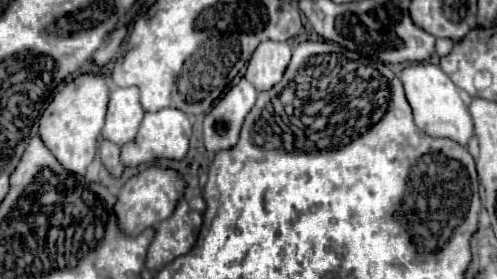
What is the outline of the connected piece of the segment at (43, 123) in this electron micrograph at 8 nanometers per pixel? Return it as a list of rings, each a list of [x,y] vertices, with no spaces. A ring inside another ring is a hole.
[[[83,73],[71,83],[63,85],[43,111],[39,119],[39,135],[47,149],[57,157],[57,161],[69,169],[71,173],[85,175],[85,169],[95,159],[97,139],[101,135],[101,127],[105,123],[109,103],[109,85],[105,75]]]

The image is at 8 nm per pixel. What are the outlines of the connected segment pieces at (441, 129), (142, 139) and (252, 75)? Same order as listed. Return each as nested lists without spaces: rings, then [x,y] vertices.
[[[433,63],[409,65],[399,73],[399,79],[403,81],[407,101],[413,109],[415,125],[431,137],[447,137],[447,139],[457,141],[459,145],[467,147],[469,139],[473,137],[473,121],[467,111],[467,105],[459,97],[457,87],[453,85],[453,81]]]
[[[167,107],[167,109],[161,109],[157,113],[145,113],[137,137],[121,147],[121,161],[123,161],[125,167],[149,165],[155,159],[179,161],[187,155],[189,137],[191,137],[191,121],[183,111]]]
[[[261,41],[249,59],[245,79],[257,89],[267,91],[277,85],[291,61],[291,47],[277,41]]]

